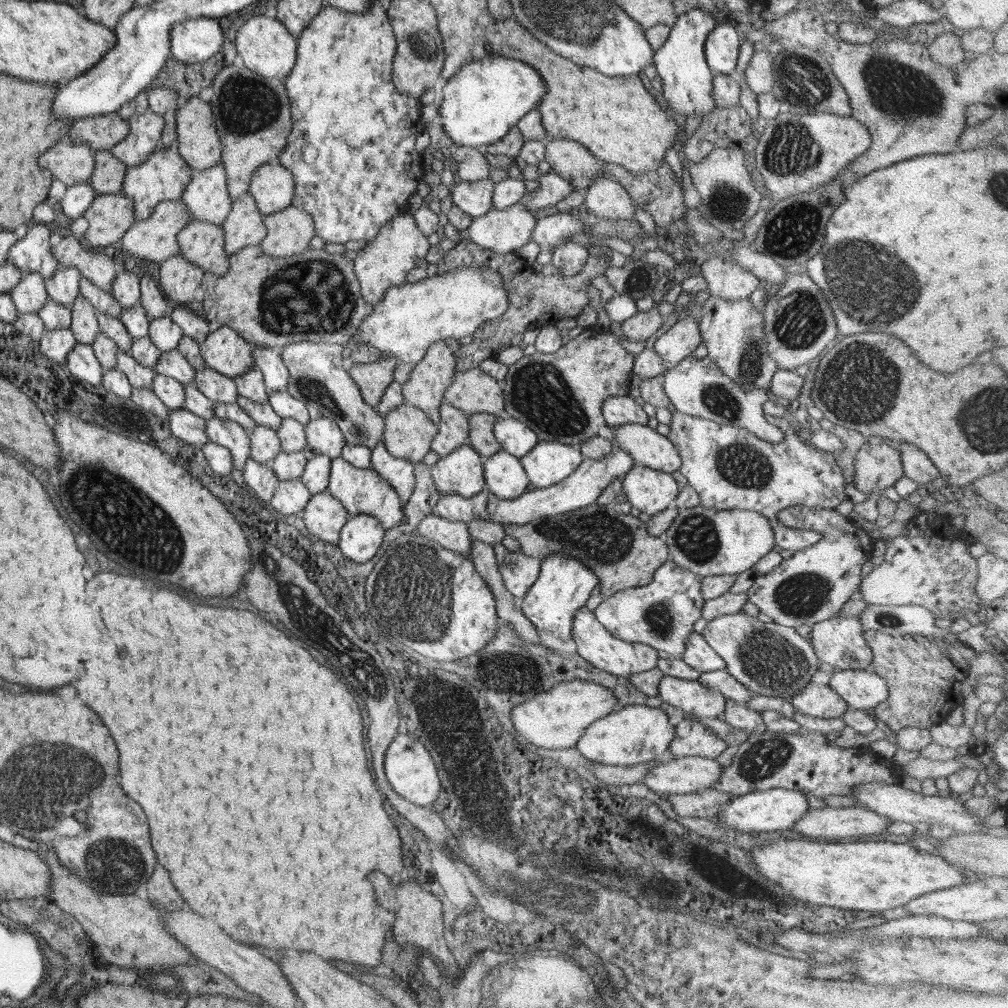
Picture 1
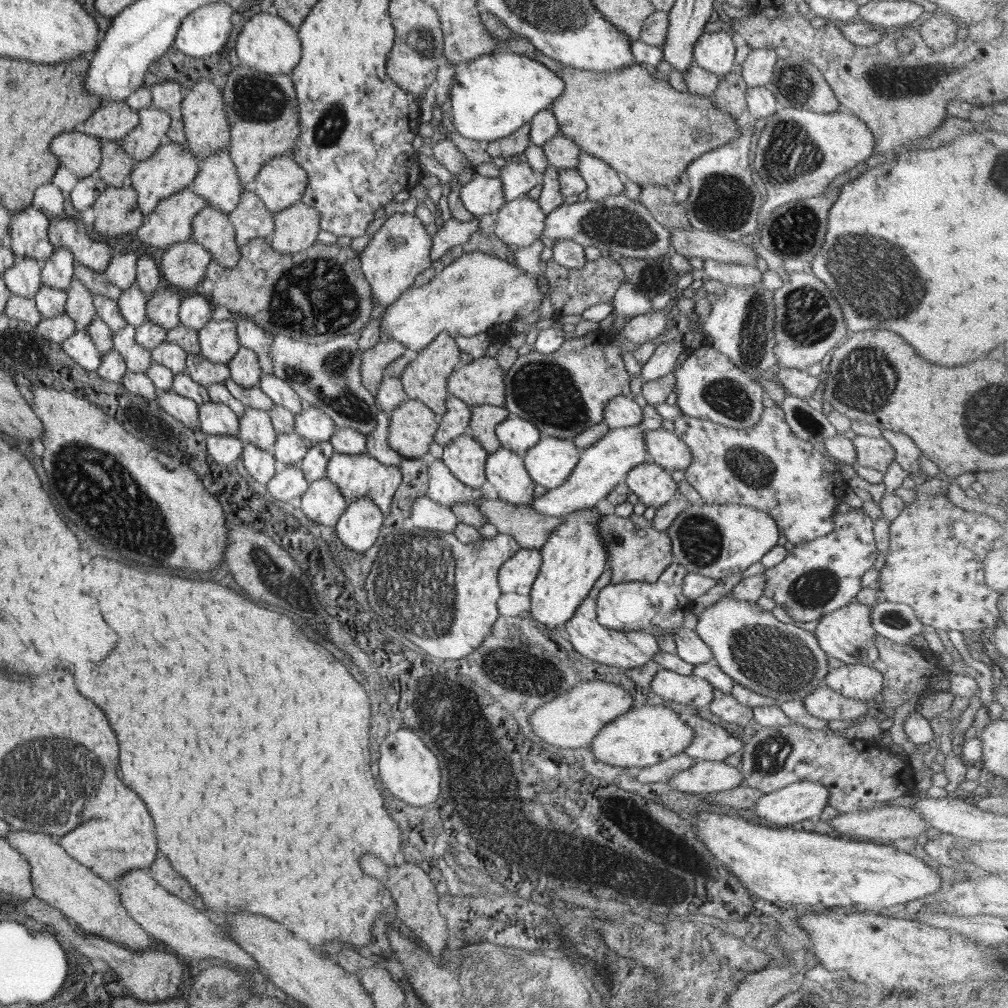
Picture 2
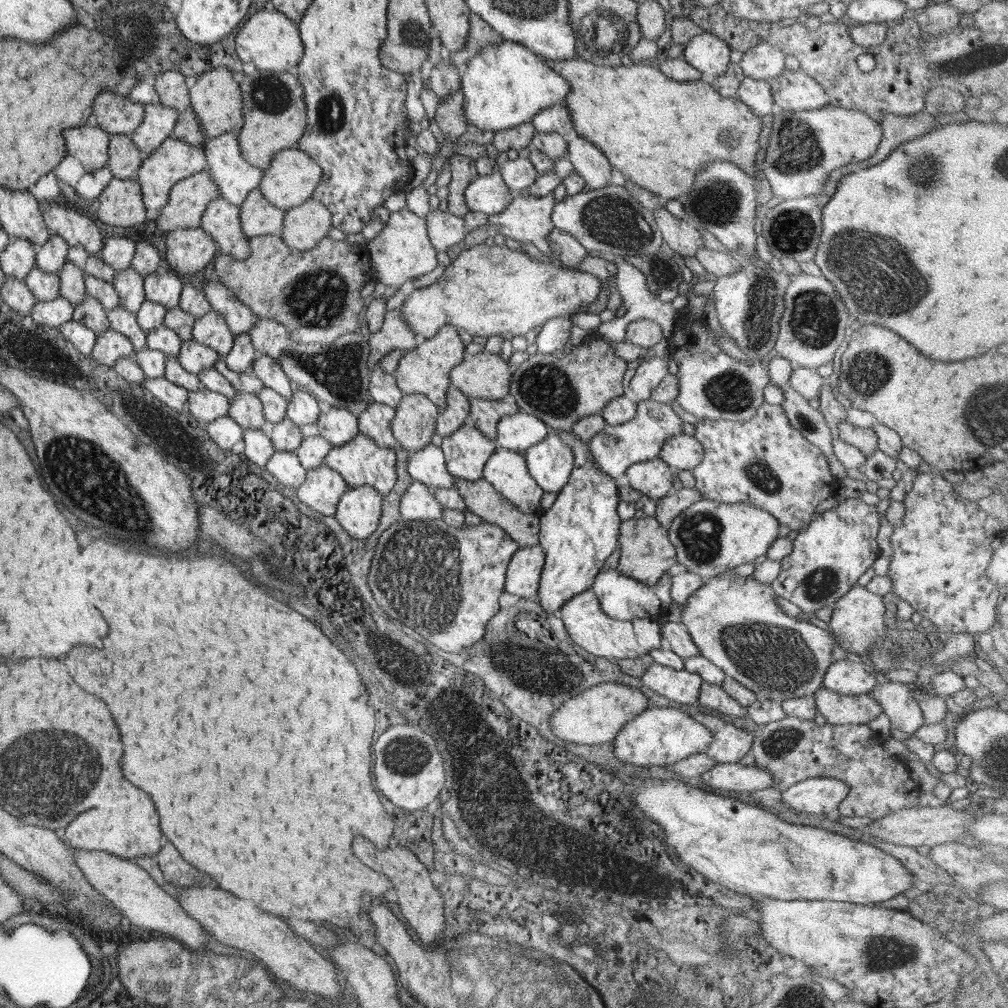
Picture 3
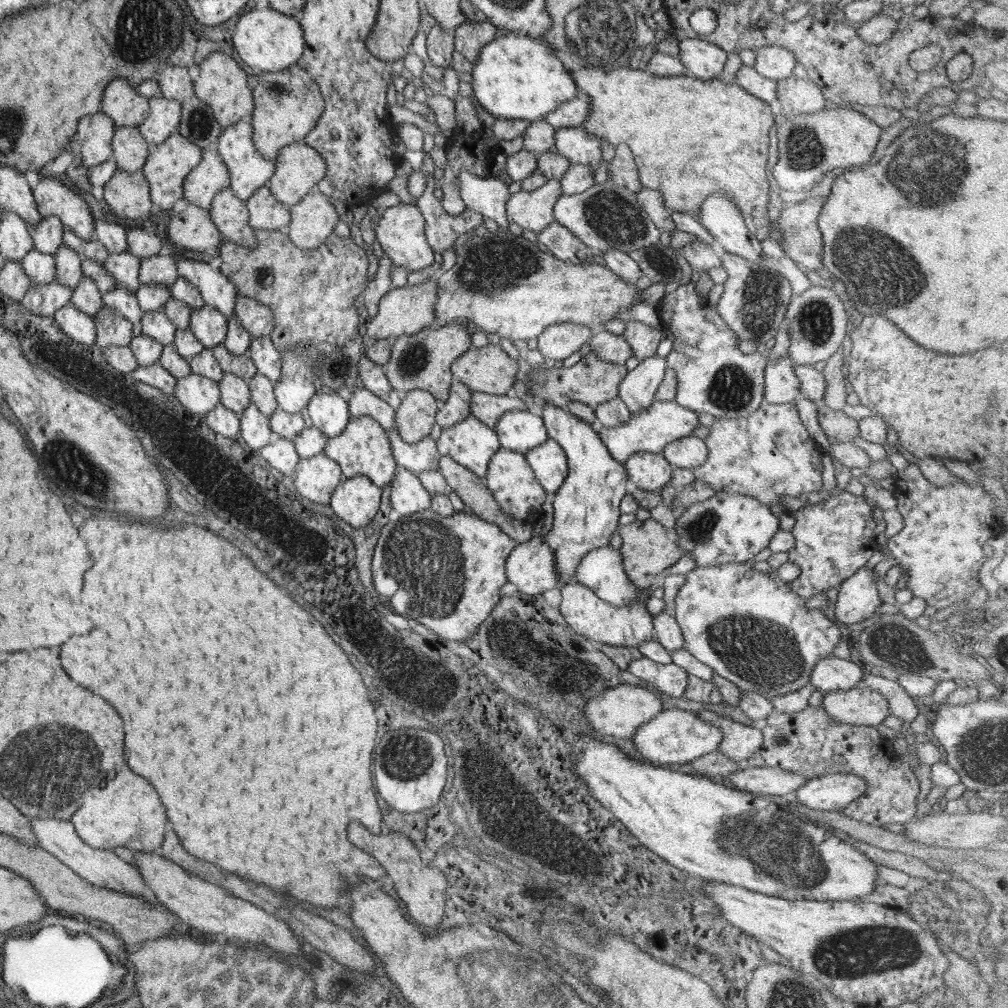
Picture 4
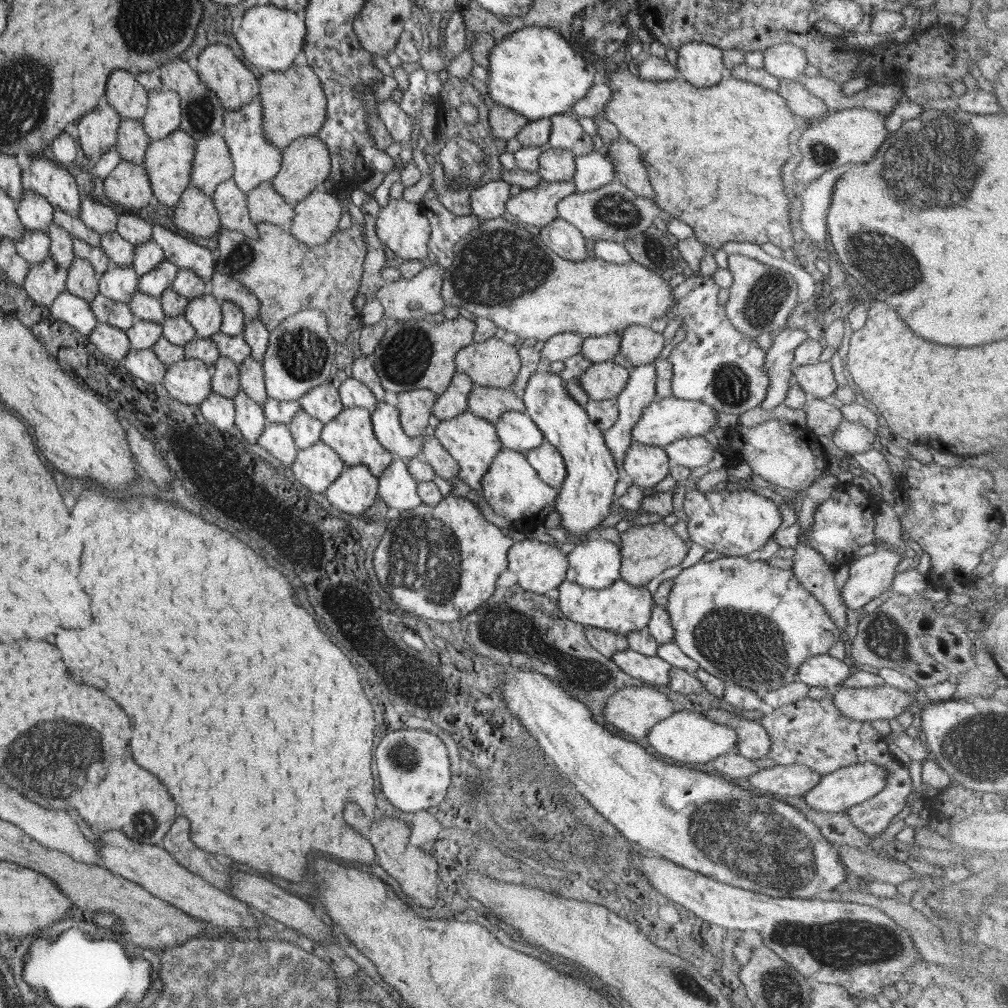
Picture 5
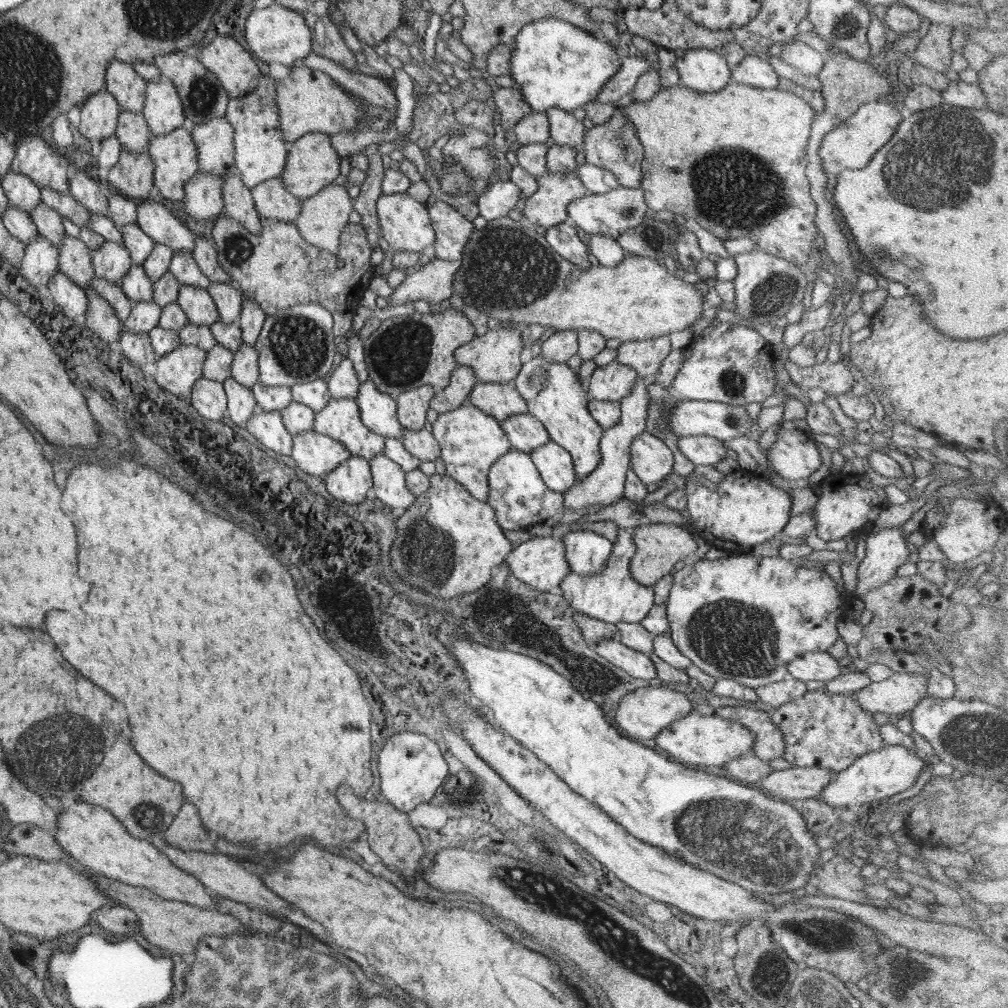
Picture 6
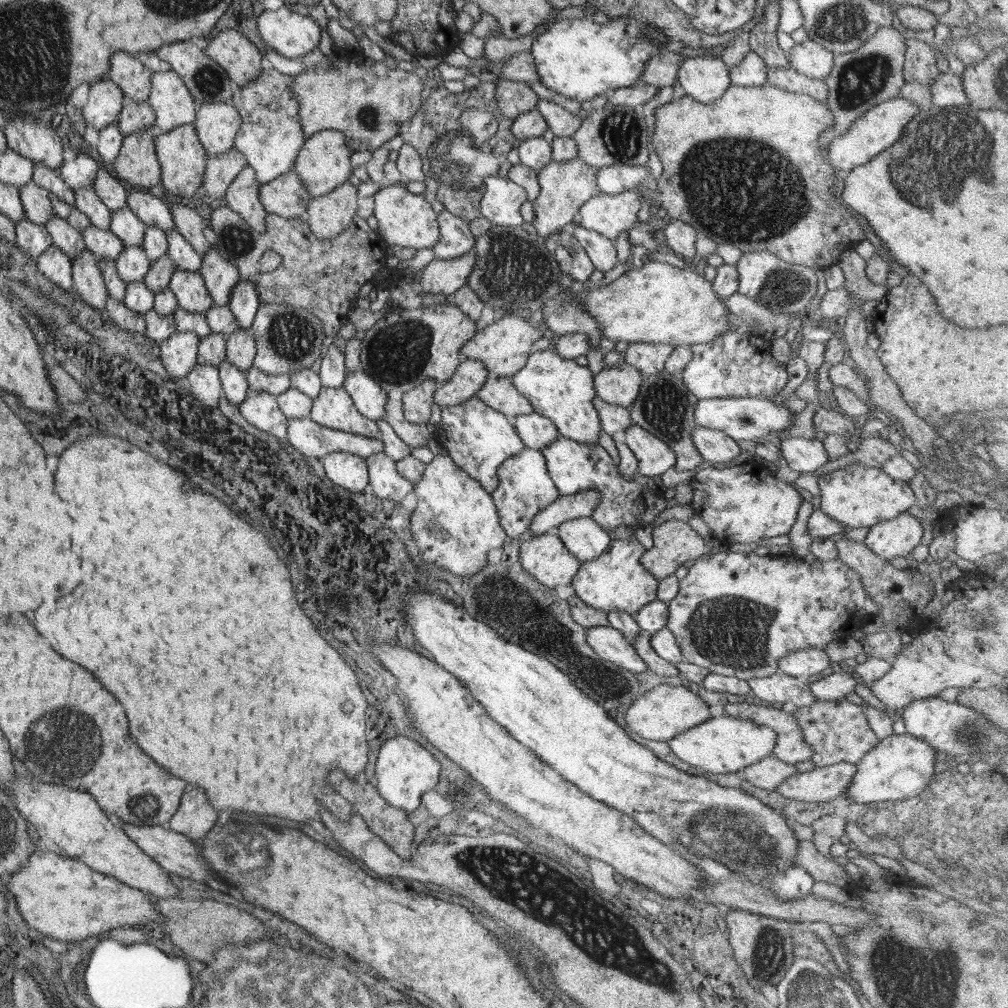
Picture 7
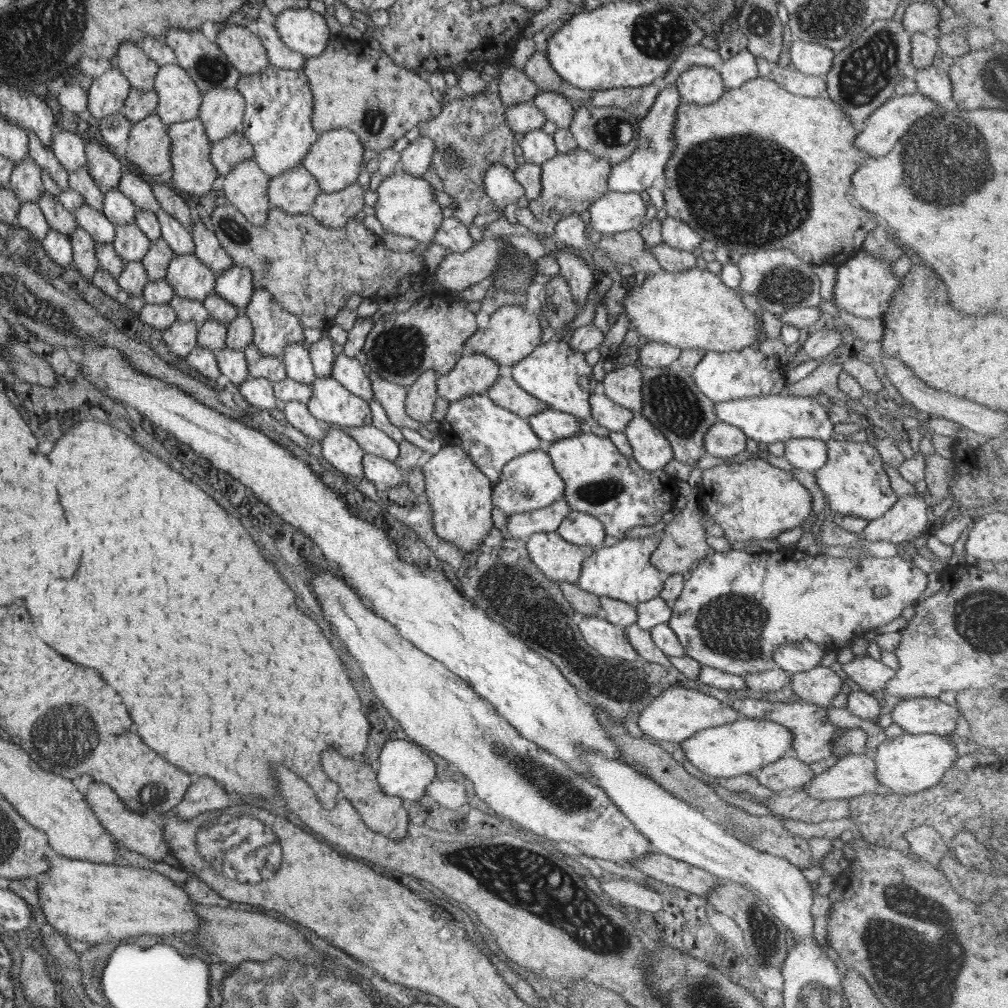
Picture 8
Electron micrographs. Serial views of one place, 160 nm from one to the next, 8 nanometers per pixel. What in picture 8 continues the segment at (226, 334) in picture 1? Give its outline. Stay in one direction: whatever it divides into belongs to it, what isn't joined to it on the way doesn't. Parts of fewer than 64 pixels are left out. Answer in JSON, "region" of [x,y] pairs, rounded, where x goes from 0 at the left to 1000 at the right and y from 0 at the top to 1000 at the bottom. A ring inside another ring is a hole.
{"region":[[[192,251],[173,253],[168,260],[164,277],[173,288],[173,291],[181,296],[188,296],[201,300],[210,291],[213,291],[215,274],[206,263],[200,262]]]}

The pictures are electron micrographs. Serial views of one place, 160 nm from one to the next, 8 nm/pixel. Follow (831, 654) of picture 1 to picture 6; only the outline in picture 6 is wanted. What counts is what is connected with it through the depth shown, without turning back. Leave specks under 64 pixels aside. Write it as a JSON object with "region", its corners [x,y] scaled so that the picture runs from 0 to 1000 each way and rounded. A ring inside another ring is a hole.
{"region":[[[885,523],[865,529],[859,536],[858,553],[850,563],[851,582],[849,588],[843,590],[845,593],[855,593],[863,584],[878,580],[884,573],[889,571],[893,562],[901,557],[903,553],[900,535],[894,523]]]}

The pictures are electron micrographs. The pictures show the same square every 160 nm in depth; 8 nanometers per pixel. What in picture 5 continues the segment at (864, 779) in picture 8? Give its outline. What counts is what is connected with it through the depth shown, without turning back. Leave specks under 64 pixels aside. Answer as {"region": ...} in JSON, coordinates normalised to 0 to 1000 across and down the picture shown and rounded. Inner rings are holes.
{"region":[[[770,759],[766,763],[753,763],[742,773],[753,787],[777,793],[781,790],[798,790],[811,780],[814,770],[798,759]]]}

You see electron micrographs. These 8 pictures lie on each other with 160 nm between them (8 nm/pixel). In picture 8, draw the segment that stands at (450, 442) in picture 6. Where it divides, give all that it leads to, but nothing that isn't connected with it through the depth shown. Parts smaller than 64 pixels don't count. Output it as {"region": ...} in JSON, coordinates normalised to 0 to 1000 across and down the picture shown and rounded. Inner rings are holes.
{"region":[[[482,390],[446,398],[438,423],[445,431],[456,436],[457,443],[464,448],[470,460],[489,481],[494,480],[499,462],[510,453],[541,443],[536,435],[530,431],[524,416],[493,402]]]}

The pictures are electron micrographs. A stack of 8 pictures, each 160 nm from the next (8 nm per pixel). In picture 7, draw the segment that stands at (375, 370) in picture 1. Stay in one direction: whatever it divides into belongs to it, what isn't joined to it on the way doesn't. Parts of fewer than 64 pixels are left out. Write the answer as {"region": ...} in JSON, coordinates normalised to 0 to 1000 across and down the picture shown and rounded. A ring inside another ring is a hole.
{"region":[[[469,247],[454,256],[432,256],[419,268],[417,293],[428,291],[444,295],[456,288],[463,281],[472,259]]]}

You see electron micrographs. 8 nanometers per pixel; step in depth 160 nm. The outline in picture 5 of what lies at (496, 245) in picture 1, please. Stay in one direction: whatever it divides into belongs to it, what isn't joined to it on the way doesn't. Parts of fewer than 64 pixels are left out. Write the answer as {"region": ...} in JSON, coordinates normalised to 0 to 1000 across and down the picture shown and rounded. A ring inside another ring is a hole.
{"region":[[[538,178],[534,185],[518,188],[513,194],[507,194],[501,205],[512,221],[538,226],[554,216],[554,201],[570,191],[567,179],[547,182]]]}

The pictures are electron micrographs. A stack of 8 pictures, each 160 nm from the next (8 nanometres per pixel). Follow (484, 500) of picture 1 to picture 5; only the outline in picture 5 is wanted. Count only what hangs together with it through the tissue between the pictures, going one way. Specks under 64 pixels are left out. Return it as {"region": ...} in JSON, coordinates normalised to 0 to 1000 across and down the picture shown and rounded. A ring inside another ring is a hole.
{"region":[[[669,392],[665,395],[647,398],[637,410],[635,417],[627,426],[627,439],[635,438],[654,443],[682,434],[698,434],[708,423],[711,423],[712,411],[703,401],[688,397],[677,397]],[[375,398],[368,409],[371,432],[377,440],[392,454],[405,458],[409,453],[418,453],[421,435],[407,434],[400,429],[396,418],[396,405],[381,398]]]}

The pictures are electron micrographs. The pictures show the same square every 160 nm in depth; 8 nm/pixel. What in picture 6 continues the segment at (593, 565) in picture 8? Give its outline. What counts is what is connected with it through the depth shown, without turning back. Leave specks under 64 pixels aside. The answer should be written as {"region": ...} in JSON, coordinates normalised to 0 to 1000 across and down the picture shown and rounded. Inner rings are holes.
{"region":[[[614,524],[607,548],[600,563],[590,570],[564,568],[556,578],[559,592],[568,606],[583,610],[585,613],[611,619],[612,617],[635,618],[643,609],[649,597],[649,584],[629,575],[626,568],[626,554],[631,546],[626,525]]]}

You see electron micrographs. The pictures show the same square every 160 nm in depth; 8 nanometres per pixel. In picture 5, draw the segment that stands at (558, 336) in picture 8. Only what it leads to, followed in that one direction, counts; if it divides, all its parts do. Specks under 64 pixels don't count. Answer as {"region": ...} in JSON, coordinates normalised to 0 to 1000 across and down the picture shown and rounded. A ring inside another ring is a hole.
{"region":[[[546,367],[530,368],[522,380],[518,397],[523,405],[522,409],[534,422],[541,438],[549,440],[559,452],[563,471],[555,484],[555,491],[552,495],[552,507],[558,513],[556,524],[563,525],[563,532],[565,530],[575,532],[575,530],[593,522],[605,510],[605,504],[609,500],[607,492],[609,492],[609,482],[611,482],[611,477],[613,476],[613,465],[607,449],[601,442],[598,429],[584,416],[580,405],[564,392],[563,385],[558,383],[558,376],[552,370],[547,370]]]}

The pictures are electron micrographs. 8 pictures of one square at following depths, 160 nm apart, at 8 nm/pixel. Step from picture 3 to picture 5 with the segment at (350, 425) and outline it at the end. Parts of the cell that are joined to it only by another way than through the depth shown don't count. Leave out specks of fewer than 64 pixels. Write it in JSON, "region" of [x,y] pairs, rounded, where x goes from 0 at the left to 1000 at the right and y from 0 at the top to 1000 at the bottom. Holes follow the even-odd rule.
{"region":[[[331,376],[309,385],[296,398],[300,406],[320,421],[331,417],[341,404]]]}

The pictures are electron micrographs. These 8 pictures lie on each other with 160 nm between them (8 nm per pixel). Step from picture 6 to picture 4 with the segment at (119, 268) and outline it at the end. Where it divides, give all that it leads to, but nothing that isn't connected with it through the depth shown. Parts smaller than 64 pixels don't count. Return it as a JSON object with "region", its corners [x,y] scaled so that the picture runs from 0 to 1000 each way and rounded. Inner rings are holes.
{"region":[[[115,280],[112,285],[113,288],[101,293],[102,302],[116,308],[125,317],[131,319],[133,332],[140,332],[139,316],[142,308],[138,305],[135,293],[127,290],[120,280]]]}

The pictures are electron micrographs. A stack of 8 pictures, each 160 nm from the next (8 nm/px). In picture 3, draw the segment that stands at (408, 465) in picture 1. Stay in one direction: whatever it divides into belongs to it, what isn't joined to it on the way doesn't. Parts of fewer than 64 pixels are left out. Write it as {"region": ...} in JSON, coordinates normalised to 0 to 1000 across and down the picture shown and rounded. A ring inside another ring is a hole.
{"region":[[[368,399],[359,411],[354,413],[356,430],[369,435],[375,442],[389,443],[394,438],[388,427],[392,406],[388,403]]]}

